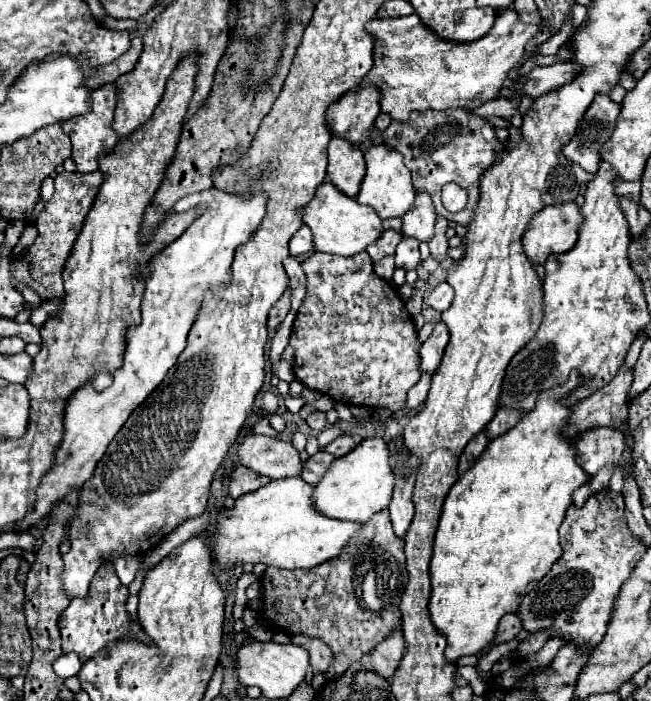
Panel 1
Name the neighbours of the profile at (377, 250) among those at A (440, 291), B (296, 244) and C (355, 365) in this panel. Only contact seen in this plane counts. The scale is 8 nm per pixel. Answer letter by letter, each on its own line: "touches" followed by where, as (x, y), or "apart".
A: apart
B: apart
C: touches (370, 256)

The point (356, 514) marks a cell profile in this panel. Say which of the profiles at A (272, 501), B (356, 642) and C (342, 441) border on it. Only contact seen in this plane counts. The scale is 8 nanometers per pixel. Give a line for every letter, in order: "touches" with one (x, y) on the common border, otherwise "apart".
A: touches (331, 516)
B: touches (374, 515)
C: touches (350, 451)

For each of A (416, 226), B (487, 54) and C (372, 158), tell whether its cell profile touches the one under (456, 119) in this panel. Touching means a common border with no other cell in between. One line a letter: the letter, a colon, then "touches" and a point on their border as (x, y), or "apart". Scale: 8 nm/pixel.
A: touches (431, 199)
B: touches (432, 109)
C: touches (404, 164)

